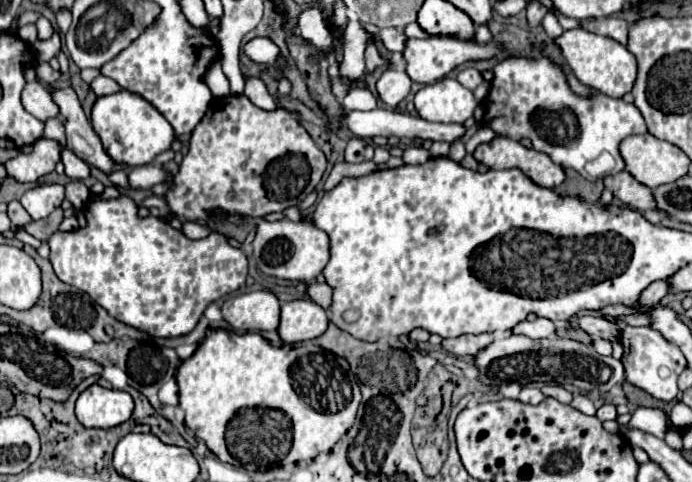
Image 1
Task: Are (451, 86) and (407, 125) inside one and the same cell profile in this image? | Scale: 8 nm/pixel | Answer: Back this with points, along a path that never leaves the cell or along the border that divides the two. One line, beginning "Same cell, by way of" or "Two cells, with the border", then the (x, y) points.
Two cells, with the border (416, 115), (420, 116), (422, 119), (425, 119), (426, 121), (433, 121), (445, 124), (462, 124)

